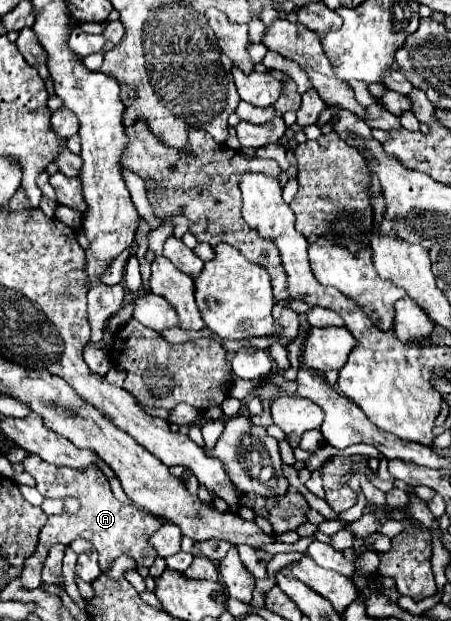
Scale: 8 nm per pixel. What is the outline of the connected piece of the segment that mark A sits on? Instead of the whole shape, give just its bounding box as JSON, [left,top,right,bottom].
[22,456,162,590]

